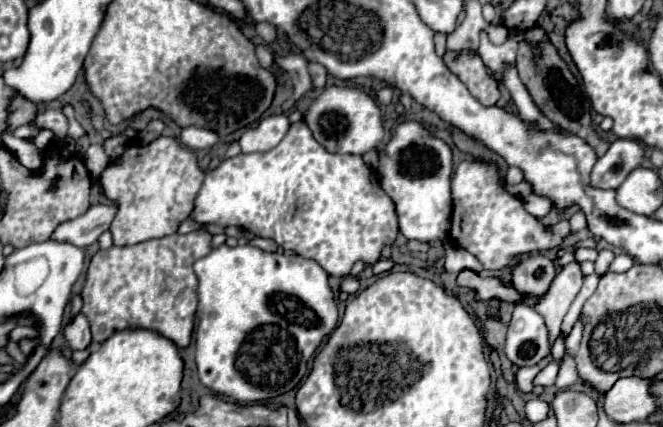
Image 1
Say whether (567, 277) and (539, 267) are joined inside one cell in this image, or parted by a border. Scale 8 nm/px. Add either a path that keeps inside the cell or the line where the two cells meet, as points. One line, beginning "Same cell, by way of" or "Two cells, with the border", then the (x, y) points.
Two cells, with the border (526, 301), (527, 299), (540, 299), (542, 296), (547, 295), (548, 290), (551, 288), (552, 282), (556, 279), (557, 273), (559, 272), (559, 267)

